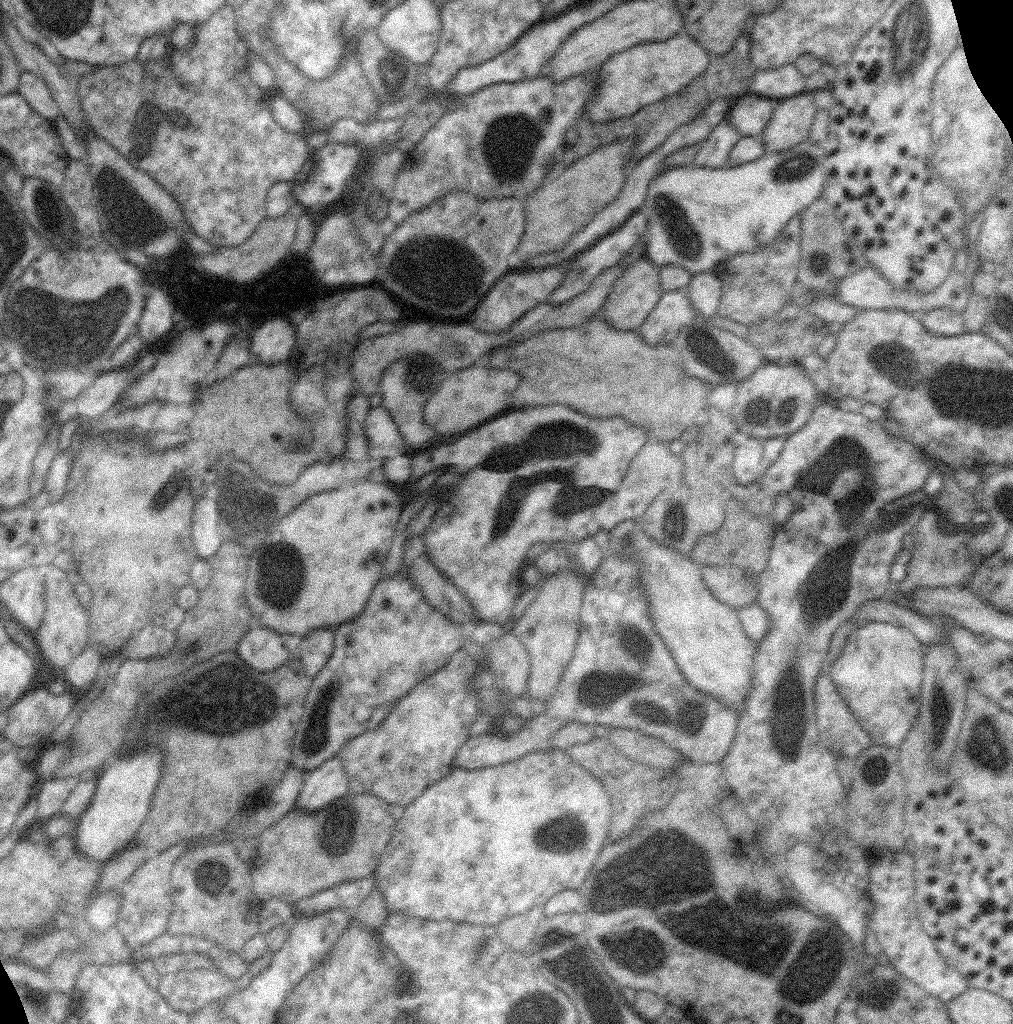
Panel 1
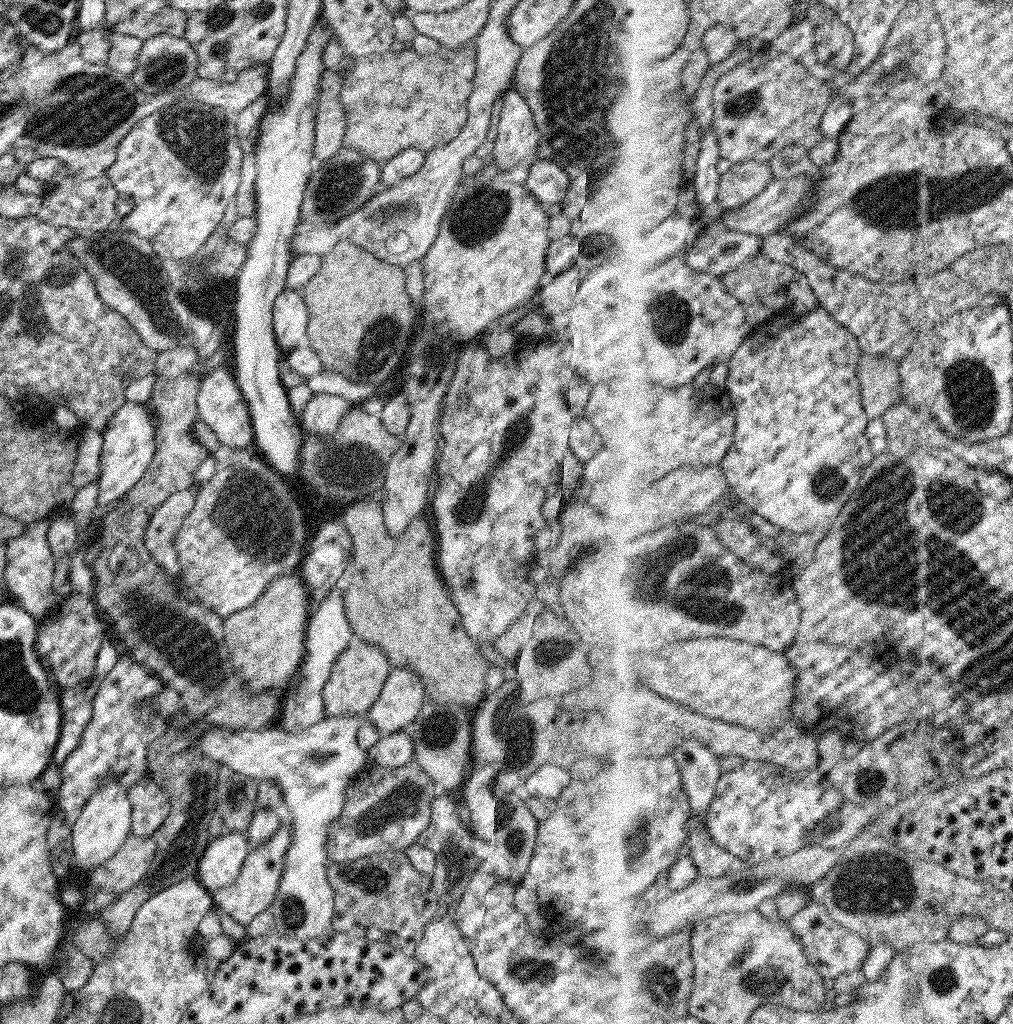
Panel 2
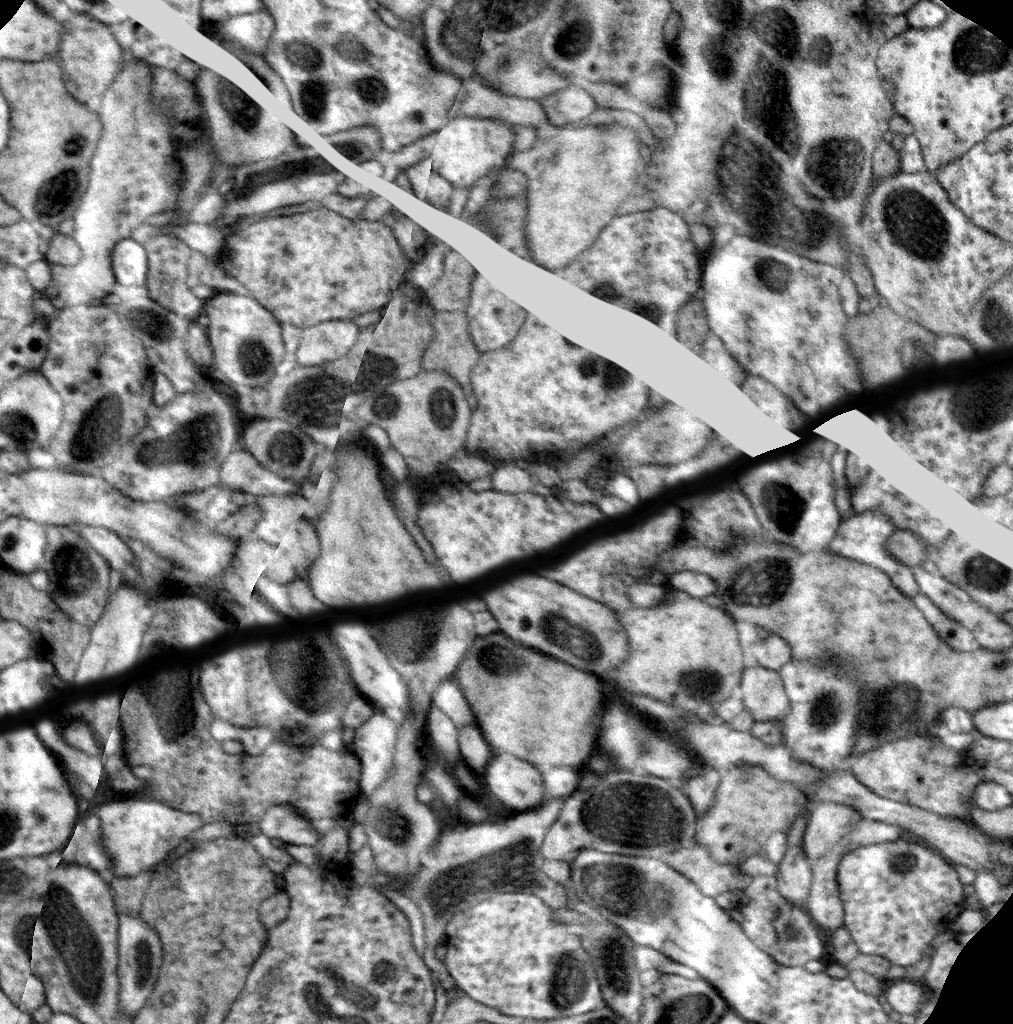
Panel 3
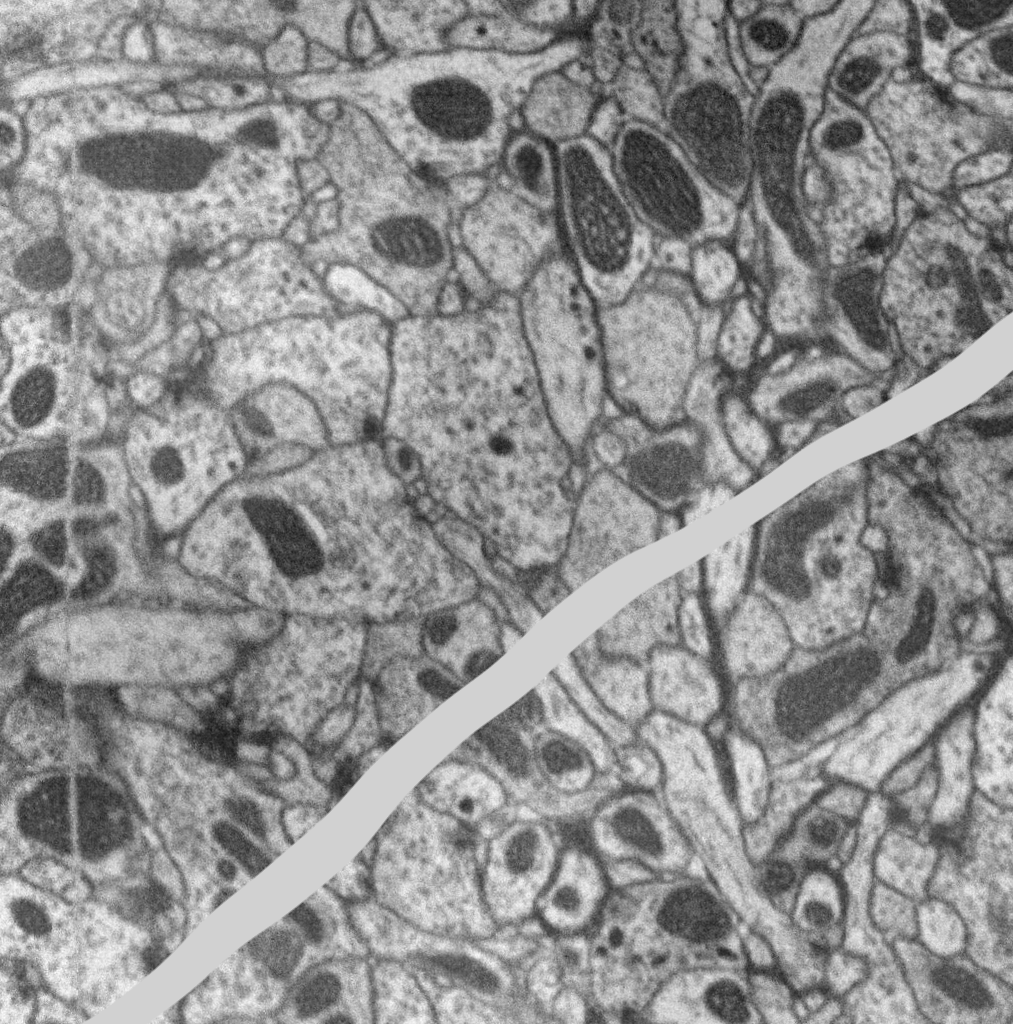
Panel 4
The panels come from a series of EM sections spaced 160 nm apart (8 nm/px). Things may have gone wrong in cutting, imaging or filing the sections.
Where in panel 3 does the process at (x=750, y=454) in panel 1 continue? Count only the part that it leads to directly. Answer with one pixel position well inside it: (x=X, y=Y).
(x=316, y=346)

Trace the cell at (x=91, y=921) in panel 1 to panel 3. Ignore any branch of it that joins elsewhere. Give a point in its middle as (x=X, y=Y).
(x=991, y=634)

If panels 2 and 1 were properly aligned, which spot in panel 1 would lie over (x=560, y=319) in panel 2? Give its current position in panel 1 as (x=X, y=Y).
(x=388, y=620)

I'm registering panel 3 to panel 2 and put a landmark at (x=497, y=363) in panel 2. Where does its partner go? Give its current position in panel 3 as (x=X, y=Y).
(x=583, y=562)

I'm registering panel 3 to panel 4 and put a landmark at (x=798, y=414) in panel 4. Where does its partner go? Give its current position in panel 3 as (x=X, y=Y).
(x=370, y=775)

